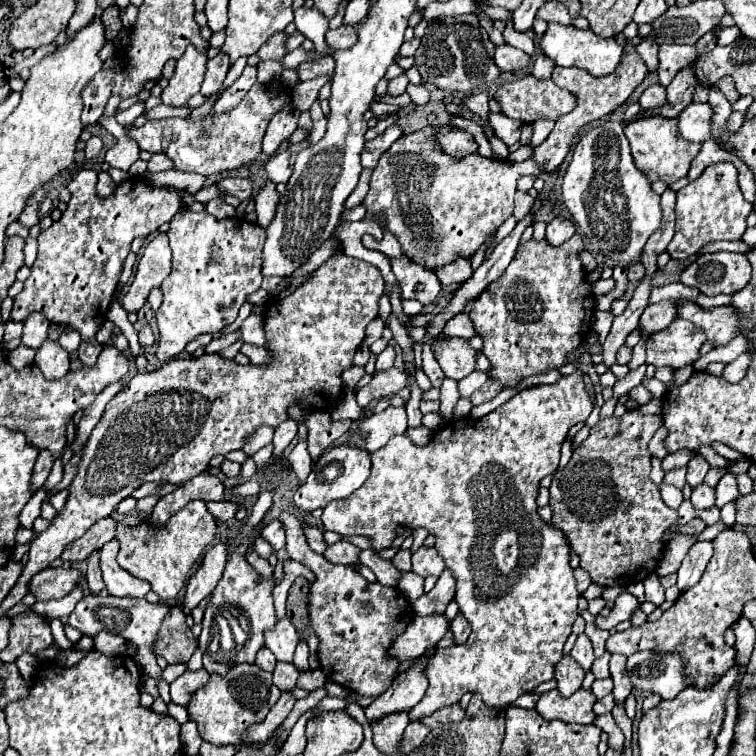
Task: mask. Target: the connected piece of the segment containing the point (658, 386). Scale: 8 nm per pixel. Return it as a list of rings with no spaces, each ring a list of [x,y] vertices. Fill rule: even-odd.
[[[654,377],[651,379],[644,378],[642,384],[648,388],[652,393],[654,393],[653,398],[658,399],[663,397],[665,393],[664,383],[656,380]]]

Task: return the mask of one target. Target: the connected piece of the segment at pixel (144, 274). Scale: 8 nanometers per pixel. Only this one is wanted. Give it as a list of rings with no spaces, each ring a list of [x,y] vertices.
[[[160,234],[148,242],[138,262],[134,282],[128,294],[122,298],[122,308],[126,312],[138,312],[144,306],[148,292],[154,286],[160,286],[162,280],[168,276],[168,272],[170,272],[170,246],[166,234]]]

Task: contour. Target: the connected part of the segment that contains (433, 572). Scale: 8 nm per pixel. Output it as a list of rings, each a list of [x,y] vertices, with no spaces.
[[[420,546],[412,554],[412,572],[416,572],[418,576],[422,576],[422,578],[440,576],[442,570],[444,570],[444,560],[440,558],[440,554],[434,548]]]

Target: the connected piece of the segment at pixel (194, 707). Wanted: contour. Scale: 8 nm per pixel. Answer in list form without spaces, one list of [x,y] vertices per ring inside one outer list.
[[[240,664],[240,666],[232,666],[232,670],[228,670],[228,674],[218,676],[218,674],[210,674],[210,682],[206,682],[188,702],[186,710],[192,722],[198,724],[198,732],[202,736],[202,740],[212,742],[212,744],[232,744],[232,746],[240,746],[240,736],[256,722],[262,722],[264,716],[268,714],[268,710],[276,704],[276,700],[280,698],[280,690],[272,684],[272,674],[260,670],[256,664]]]

